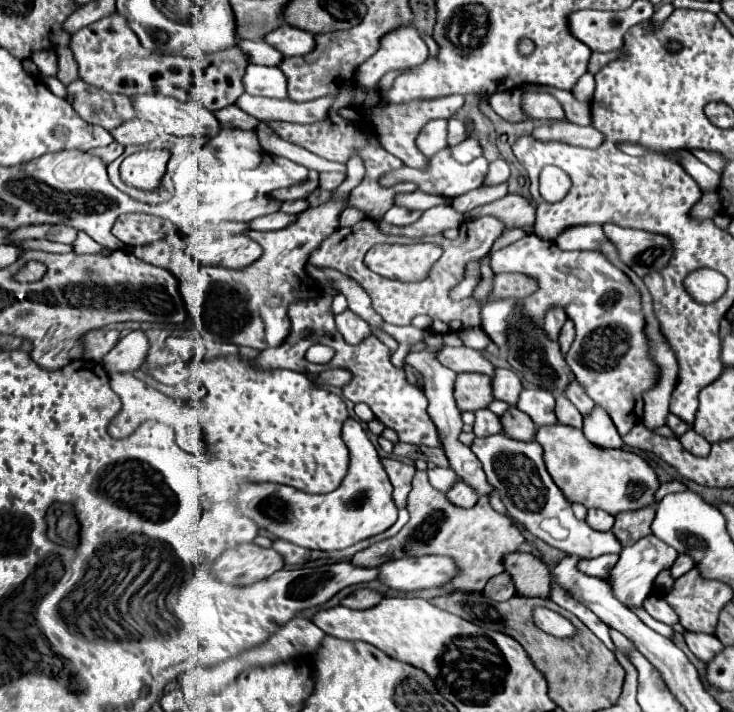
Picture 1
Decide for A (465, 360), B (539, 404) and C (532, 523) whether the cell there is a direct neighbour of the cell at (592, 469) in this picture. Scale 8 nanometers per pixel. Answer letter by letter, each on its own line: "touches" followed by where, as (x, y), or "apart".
A: apart
B: touches (546, 425)
C: touches (550, 473)

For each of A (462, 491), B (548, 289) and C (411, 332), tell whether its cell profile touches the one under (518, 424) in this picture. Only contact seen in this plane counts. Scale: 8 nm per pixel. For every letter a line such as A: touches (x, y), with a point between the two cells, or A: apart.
A: apart
B: apart
C: apart

